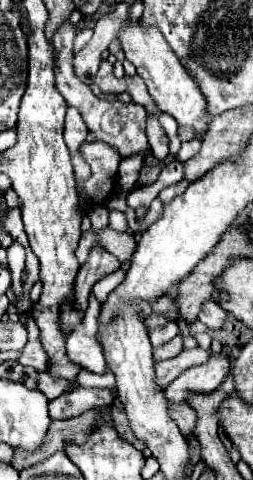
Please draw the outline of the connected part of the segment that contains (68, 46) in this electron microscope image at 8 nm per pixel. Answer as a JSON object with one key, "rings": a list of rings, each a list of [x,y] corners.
{"rings":[[[68,18],[66,22],[62,22],[58,26],[58,30],[54,32],[54,52],[56,52],[56,62],[54,62],[54,72],[56,72],[56,88],[58,92],[64,96],[64,100],[68,102],[68,106],[76,106],[88,126],[88,130],[96,136],[96,140],[102,140],[106,144],[110,144],[112,148],[118,150],[118,154],[122,158],[128,158],[128,156],[134,156],[138,152],[144,152],[144,164],[146,166],[160,166],[162,160],[158,160],[152,150],[150,150],[150,144],[146,140],[146,112],[142,106],[130,102],[130,104],[124,104],[124,102],[108,102],[108,100],[102,100],[102,98],[96,98],[92,88],[84,82],[80,82],[80,78],[70,70],[70,58],[74,58],[72,54],[72,46],[74,46],[74,36],[78,34],[78,26],[72,24]]]}

